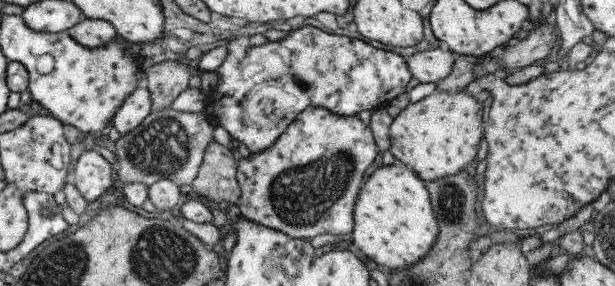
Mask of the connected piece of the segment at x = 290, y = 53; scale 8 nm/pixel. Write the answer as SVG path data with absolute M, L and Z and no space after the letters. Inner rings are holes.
M306 25L300 28L298 27L295 30L289 30L288 35L280 41L267 41L261 46L256 46L254 48L249 48L249 46L250 44L248 44L247 40L243 39L230 41L227 44L228 56L217 68L218 74L220 74L220 85L213 89L211 94L206 96L207 103L204 109L204 112L208 112L207 116L214 122L214 125L224 127L231 135L230 137L234 137L240 142L241 147L246 154L259 153L266 150L268 147L271 147L272 143L276 142L276 139L288 128L288 125L290 125L291 122L303 112L304 109L328 109L335 115L340 115L341 117L351 117L352 115L358 116L358 113L362 112L362 110L370 111L372 108L375 110L382 107L386 108L388 103L391 103L400 94L405 93L406 86L410 84L410 80L413 78L407 60L400 54L390 50L376 48L376 46L372 46L372 44L358 38L328 33L312 25Z

